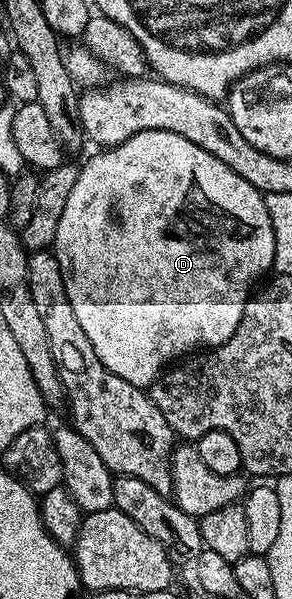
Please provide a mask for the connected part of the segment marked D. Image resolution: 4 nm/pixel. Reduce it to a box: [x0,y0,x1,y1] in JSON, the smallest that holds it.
[53,133,275,389]

